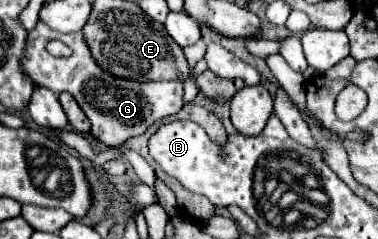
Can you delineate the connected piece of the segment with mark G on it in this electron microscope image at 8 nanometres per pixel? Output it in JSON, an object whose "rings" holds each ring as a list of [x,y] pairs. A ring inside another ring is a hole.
{"rings":[[[43,22],[37,24],[33,32],[29,32],[25,52],[21,56],[21,70],[33,80],[35,86],[43,86],[53,90],[55,94],[69,92],[91,120],[91,134],[103,142],[105,146],[117,146],[133,136],[141,136],[145,128],[149,128],[155,120],[177,114],[183,106],[183,84],[181,82],[133,82],[109,76],[103,72],[83,40],[83,34],[59,34],[47,28]],[[49,40],[61,40],[67,44],[73,54],[69,58],[55,58],[47,52]],[[91,92],[91,100],[89,100]]]}

